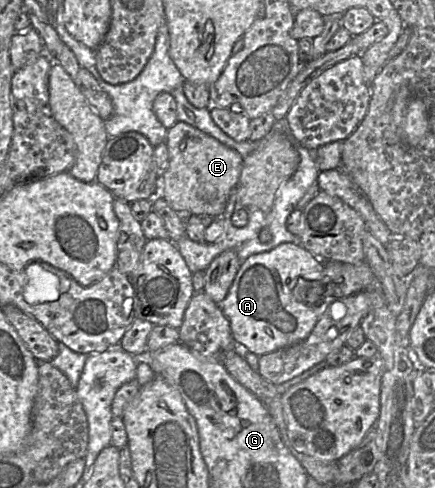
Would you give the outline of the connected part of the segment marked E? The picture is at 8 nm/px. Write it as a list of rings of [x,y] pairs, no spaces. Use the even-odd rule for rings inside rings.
[[[183,121],[168,129],[166,143],[168,166],[161,177],[159,194],[182,215],[222,217],[230,194],[239,182],[243,166],[240,153]]]

